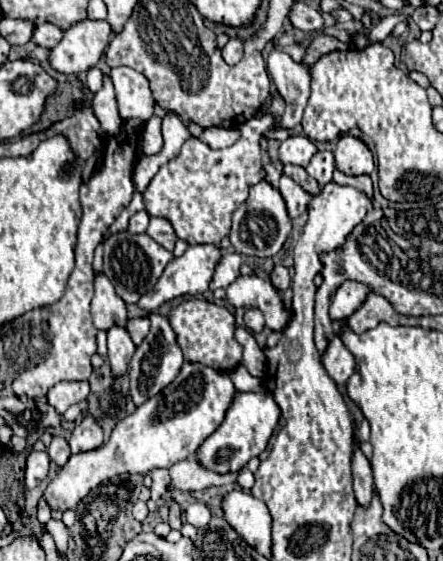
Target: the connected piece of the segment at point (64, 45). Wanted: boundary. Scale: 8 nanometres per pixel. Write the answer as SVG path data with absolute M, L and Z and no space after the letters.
M81 21L63 33L63 39L49 49L49 63L59 73L89 71L101 59L111 35L107 21Z

